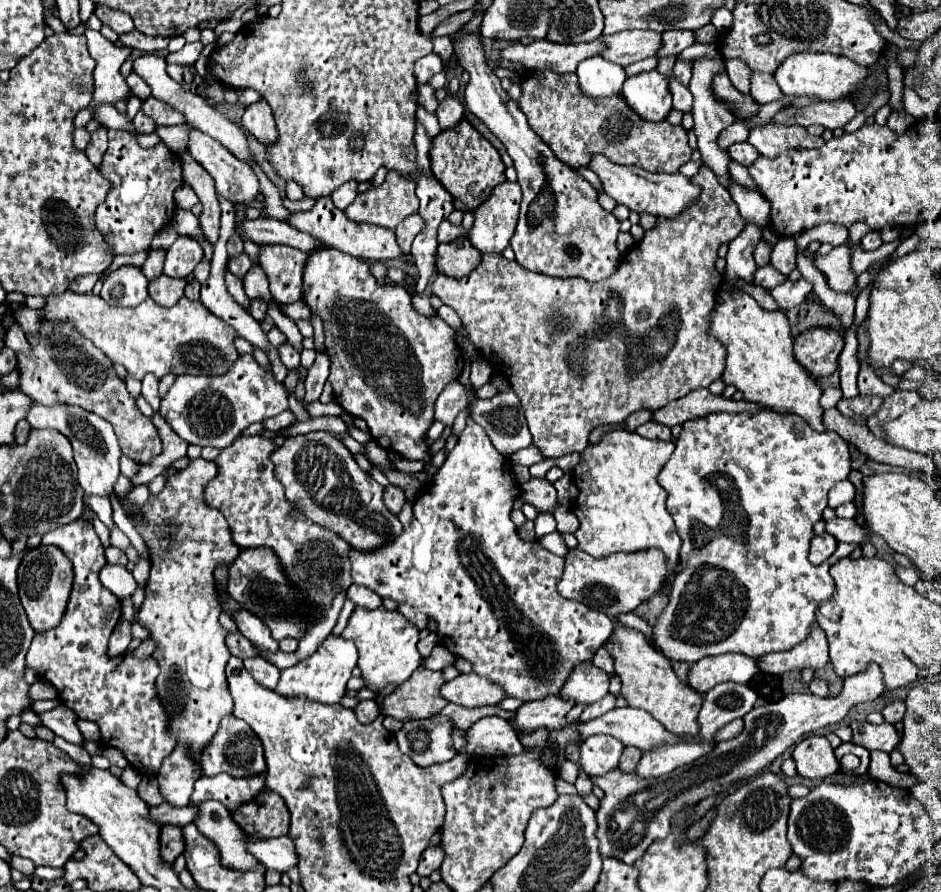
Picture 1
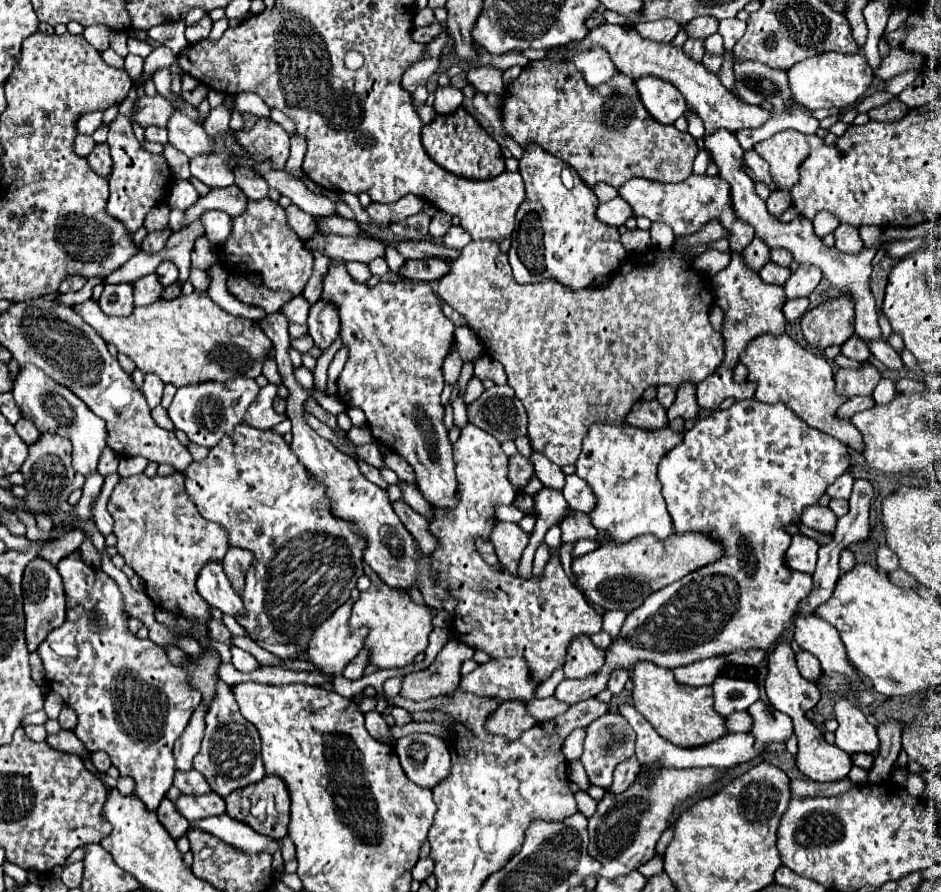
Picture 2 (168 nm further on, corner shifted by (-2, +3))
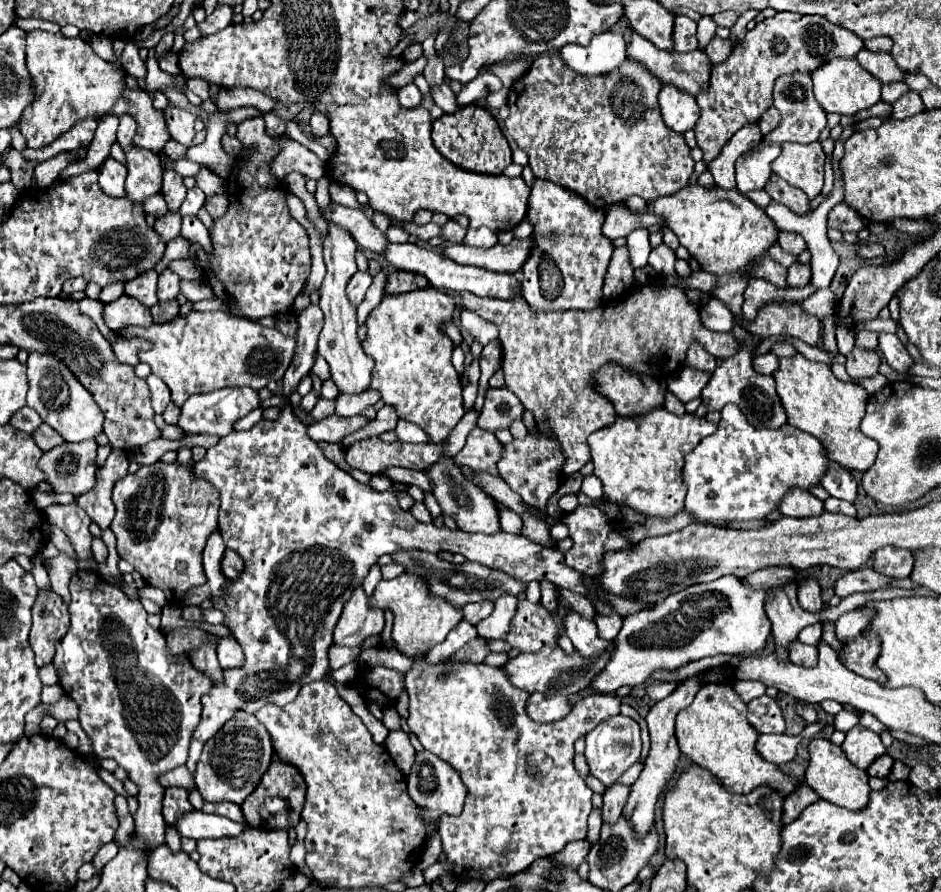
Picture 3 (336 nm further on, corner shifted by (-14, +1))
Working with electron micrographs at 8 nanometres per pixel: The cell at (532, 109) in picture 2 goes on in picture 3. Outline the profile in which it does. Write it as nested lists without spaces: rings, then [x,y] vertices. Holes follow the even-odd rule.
[[[556,52],[540,54],[532,68],[510,88],[510,116],[506,118],[506,130],[516,140],[518,148],[530,156],[530,168],[536,178],[550,180],[580,194],[596,210],[624,202],[634,194],[652,202],[684,188],[694,172],[694,162],[684,136],[670,130],[660,116],[660,88],[662,82],[632,58],[626,58],[622,66],[610,74],[584,76],[566,66]]]

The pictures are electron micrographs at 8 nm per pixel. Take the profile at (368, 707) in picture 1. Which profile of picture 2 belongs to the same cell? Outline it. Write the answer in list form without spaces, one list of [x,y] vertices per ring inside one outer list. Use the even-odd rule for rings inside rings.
[[[376,710],[366,712],[366,714],[364,714],[364,718],[366,718],[366,728],[368,728],[368,732],[370,732],[372,736],[376,736],[376,740],[392,742],[390,728],[388,728],[388,724],[384,722],[384,718],[382,718]]]

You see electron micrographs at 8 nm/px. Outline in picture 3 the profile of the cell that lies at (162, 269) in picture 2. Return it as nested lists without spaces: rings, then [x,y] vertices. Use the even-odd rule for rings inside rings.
[[[164,270],[162,276],[158,278],[158,300],[166,302],[166,300],[174,300],[180,292],[180,276],[176,276],[170,270]]]

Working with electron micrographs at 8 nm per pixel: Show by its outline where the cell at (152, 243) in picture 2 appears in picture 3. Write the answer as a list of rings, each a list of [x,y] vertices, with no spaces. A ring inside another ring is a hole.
[[[168,210],[164,216],[160,216],[154,222],[154,228],[160,234],[160,238],[164,238],[166,242],[170,242],[170,240],[174,240],[180,234],[180,224],[182,224],[180,212],[170,212]]]

